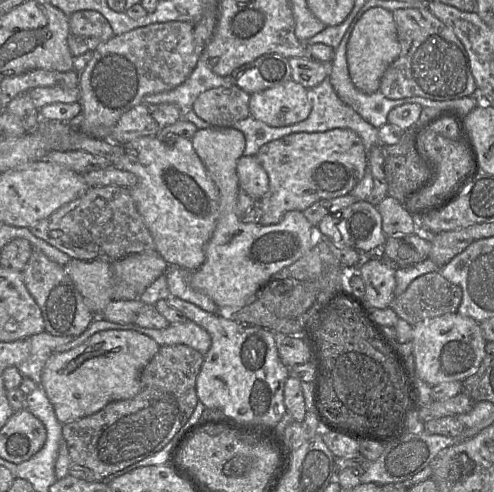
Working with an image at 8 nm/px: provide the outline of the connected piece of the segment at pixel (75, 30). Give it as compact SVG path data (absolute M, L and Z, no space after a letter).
M77 11L69 17L68 46L74 57L93 52L114 36L109 22L96 11Z

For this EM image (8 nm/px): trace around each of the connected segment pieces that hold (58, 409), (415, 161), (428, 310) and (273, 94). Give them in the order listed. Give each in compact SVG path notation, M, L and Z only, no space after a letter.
M105 330L64 353L53 353L41 375L41 383L61 424L92 415L113 401L133 398L140 390L143 369L159 351L152 338L132 330Z
M411 129L404 131L400 141L395 145L382 145L384 155L384 172L388 185L388 196L399 202L412 190L419 187L426 179L428 168L415 151L415 136Z
M436 271L415 278L401 295L395 296L390 307L400 319L413 326L429 318L457 312L461 299L462 289Z
M293 81L250 95L250 117L274 128L302 122L311 110L307 89Z

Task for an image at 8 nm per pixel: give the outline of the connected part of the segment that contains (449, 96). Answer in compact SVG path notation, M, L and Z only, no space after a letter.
M427 7L400 8L392 12L400 45L398 58L385 71L379 91L389 100L400 100L413 96L435 101L456 100L471 97L477 91L468 54L454 32L434 17Z

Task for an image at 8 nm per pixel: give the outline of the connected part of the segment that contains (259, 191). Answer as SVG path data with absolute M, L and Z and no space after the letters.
M242 156L236 166L239 189L256 202L269 190L269 177L255 156Z

